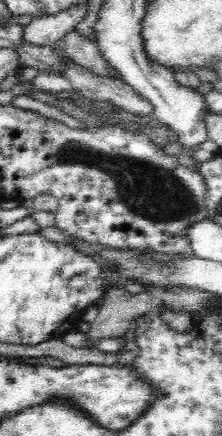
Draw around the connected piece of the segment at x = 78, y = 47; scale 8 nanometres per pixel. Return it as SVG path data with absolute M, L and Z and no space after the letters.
M74 30L68 32L60 41L62 44L59 44L59 49L64 52L64 58L82 68L86 68L97 74L100 77L108 77L110 79L120 79L117 71L111 66L111 64L103 57L103 54L100 52L99 46L97 43L84 35L80 35L78 31Z

